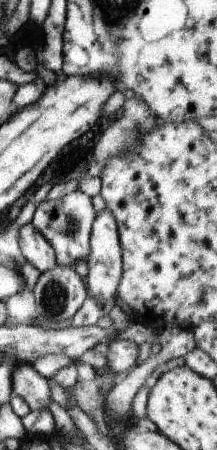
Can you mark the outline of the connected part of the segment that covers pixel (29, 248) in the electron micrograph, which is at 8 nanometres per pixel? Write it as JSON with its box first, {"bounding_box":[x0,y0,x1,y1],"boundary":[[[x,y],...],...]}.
{"bounding_box":[17,223,56,274],"boundary":[[[27,223],[19,228],[17,238],[25,262],[36,268],[39,274],[44,274],[56,266],[52,245],[48,244],[46,238],[42,238],[42,234],[32,224]]]}

